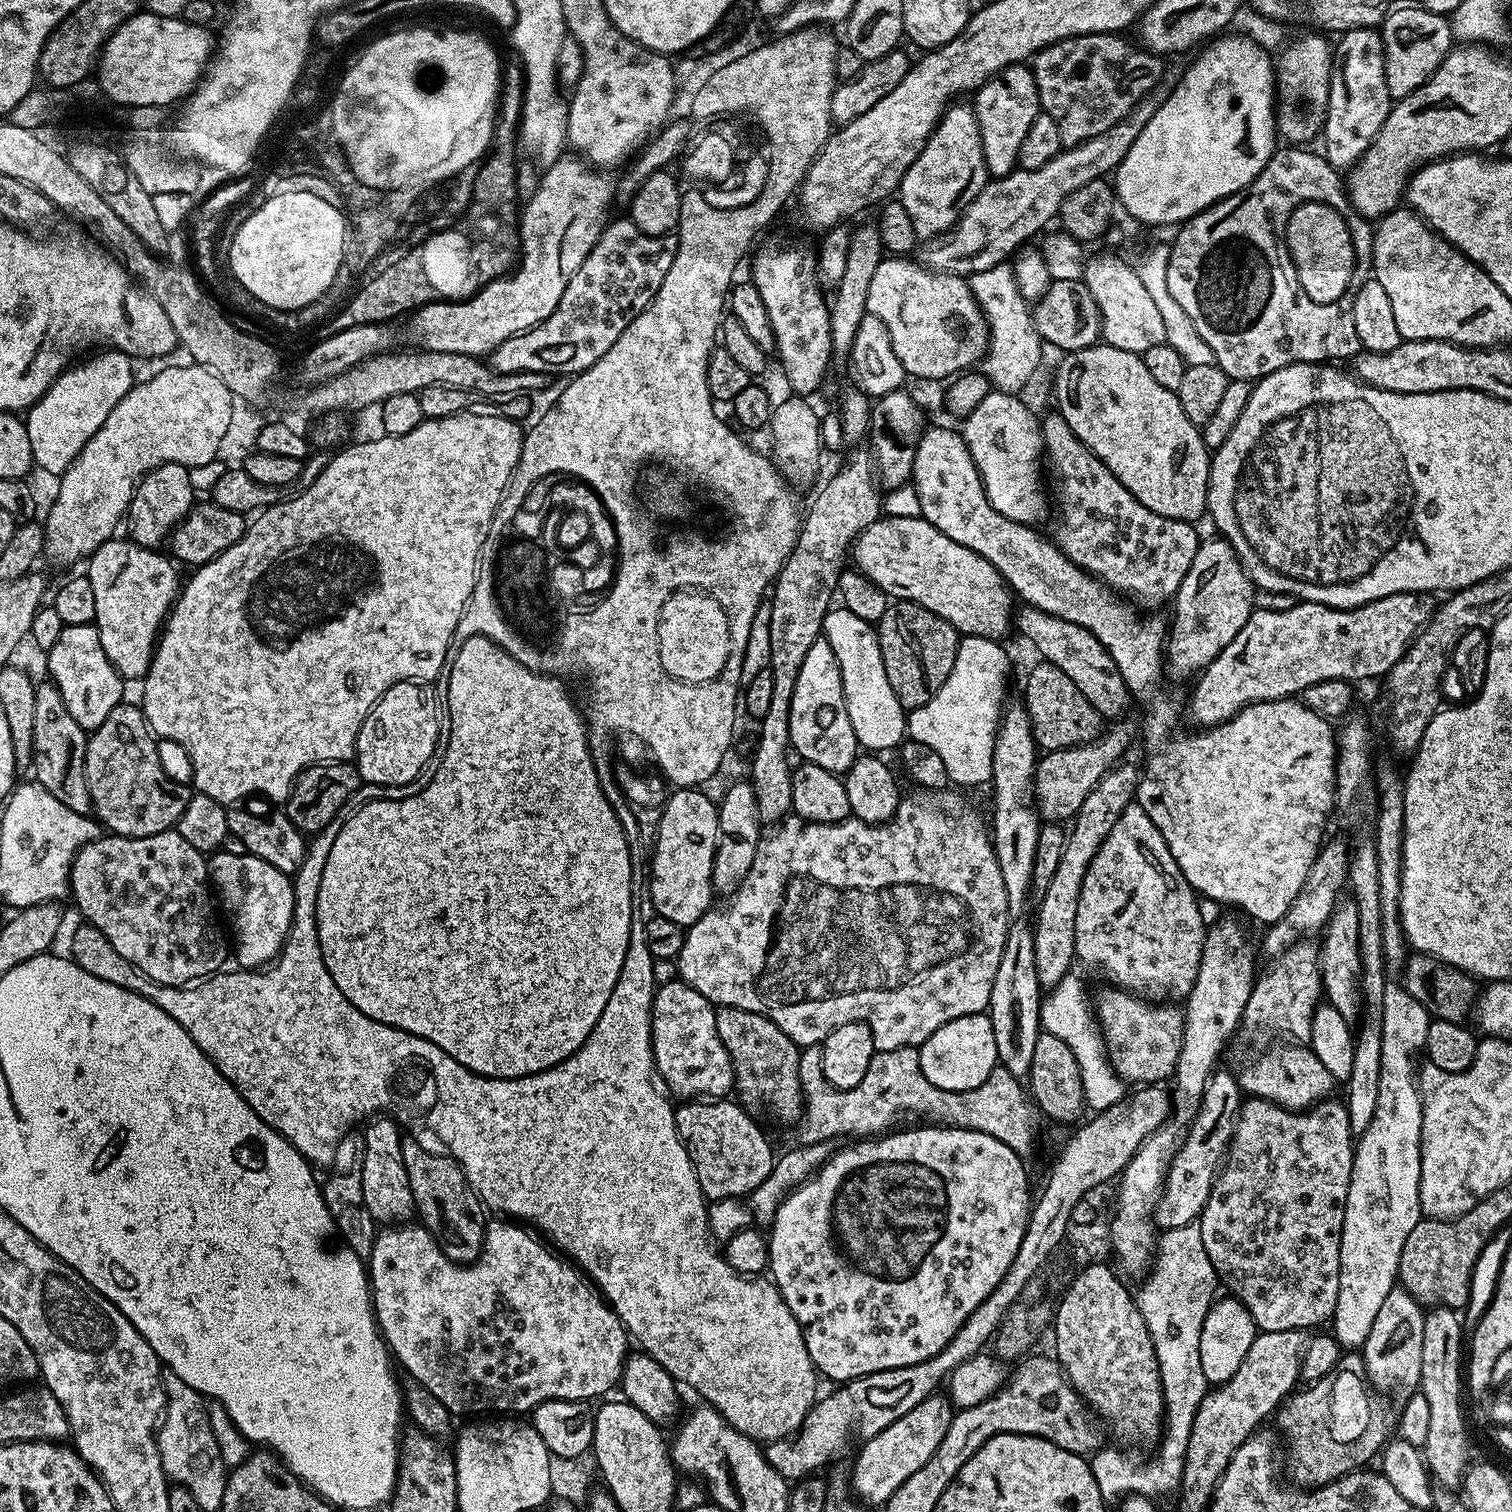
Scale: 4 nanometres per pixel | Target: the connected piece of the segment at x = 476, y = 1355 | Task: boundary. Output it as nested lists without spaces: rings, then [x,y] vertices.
[[[496,1218],[493,1224],[491,1221],[485,1227],[484,1249],[480,1251],[480,1257],[471,1264],[455,1264],[454,1261],[446,1258],[446,1254],[442,1254],[436,1239],[419,1223],[405,1222],[388,1226],[377,1235],[366,1267],[370,1277],[372,1311],[376,1313],[378,1331],[384,1337],[384,1343],[388,1345],[395,1363],[397,1365],[400,1363],[405,1373],[413,1375],[426,1390],[430,1390],[430,1393],[438,1398],[439,1402],[444,1403],[452,1414],[458,1412],[528,1414],[539,1404],[545,1404],[547,1400],[592,1402],[595,1396],[604,1396],[611,1388],[615,1389],[619,1385],[620,1376],[624,1372],[624,1362],[630,1355],[628,1329],[624,1327],[621,1320],[617,1320],[615,1312],[605,1303],[601,1293],[593,1287],[583,1271],[571,1259],[565,1258],[559,1251],[553,1250],[547,1243],[544,1245],[543,1242],[545,1243],[535,1231],[529,1230],[523,1223]]]

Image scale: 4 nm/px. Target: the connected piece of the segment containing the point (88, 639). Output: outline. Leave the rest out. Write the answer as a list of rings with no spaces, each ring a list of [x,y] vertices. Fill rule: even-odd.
[[[95,623],[82,626],[64,625],[62,634],[58,634],[58,642],[47,649],[48,672],[51,683],[62,694],[62,702],[66,702],[66,710],[70,710],[70,718],[78,722],[84,731],[91,734],[96,731],[106,718],[110,718],[110,710],[125,699],[124,684],[120,671],[106,658],[106,650],[102,650],[102,638],[98,638]]]

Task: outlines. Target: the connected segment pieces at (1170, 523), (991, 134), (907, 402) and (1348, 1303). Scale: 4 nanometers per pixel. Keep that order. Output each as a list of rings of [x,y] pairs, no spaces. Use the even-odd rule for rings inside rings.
[[[1063,422],[1043,425],[1044,451],[1046,464],[1052,467],[1056,475],[1056,500],[1060,503],[1060,521],[1056,524],[1054,542],[1085,572],[1103,580],[1109,588],[1120,594],[1133,592],[1141,596],[1148,604],[1160,604],[1163,600],[1171,601],[1176,595],[1178,586],[1182,586],[1182,578],[1186,578],[1186,570],[1190,570],[1190,562],[1194,562],[1194,554],[1198,554],[1201,533],[1196,533],[1197,525],[1187,520],[1166,518],[1162,514],[1154,514],[1154,510],[1146,510],[1110,469],[1083,444]]]
[[[1023,63],[1011,64],[1002,69],[998,75],[976,89],[974,107],[989,177],[1010,175],[1018,167],[1018,150],[1022,150],[1022,141],[1026,138],[1027,131],[1030,130],[1034,118],[1042,115],[1038,86],[1031,67]]]
[[[904,391],[887,392],[872,404],[872,417],[866,437],[879,483],[888,490],[902,487],[911,481],[914,454],[926,427],[923,410],[916,405],[915,398]]]
[[[1389,982],[1386,986],[1386,994],[1383,995],[1382,1005],[1382,1046],[1381,1046],[1381,1077],[1379,1079],[1378,1104],[1374,1111],[1374,1118],[1370,1121],[1368,1129],[1359,1133],[1354,1144],[1352,1153],[1352,1173],[1350,1174],[1350,1190],[1346,1194],[1346,1210],[1344,1211],[1344,1221],[1342,1222],[1342,1242],[1340,1243],[1340,1273],[1338,1274],[1338,1298],[1336,1299],[1335,1319],[1340,1319],[1344,1324],[1361,1324],[1367,1326],[1378,1318],[1378,1310],[1382,1307],[1382,1302],[1386,1302],[1386,1294],[1390,1294],[1392,1288],[1397,1287],[1400,1275],[1400,1255],[1402,1246],[1406,1246],[1406,1237],[1410,1230],[1418,1226],[1422,1219],[1420,1211],[1420,1143],[1422,1142],[1422,1102],[1420,1101],[1420,1085],[1418,1083],[1418,1061],[1421,1059],[1424,1047],[1426,1046],[1426,1030],[1430,1017],[1426,1006],[1418,1002],[1407,990],[1403,983]]]

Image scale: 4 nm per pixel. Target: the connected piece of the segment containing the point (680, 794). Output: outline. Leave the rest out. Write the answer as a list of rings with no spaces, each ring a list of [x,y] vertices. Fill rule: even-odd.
[[[699,787],[676,788],[664,803],[662,818],[656,835],[656,846],[652,850],[650,875],[647,882],[647,899],[655,915],[670,919],[685,930],[699,922],[713,907],[714,889],[712,887],[712,867],[716,843],[720,837],[720,814],[715,799],[704,793]]]

